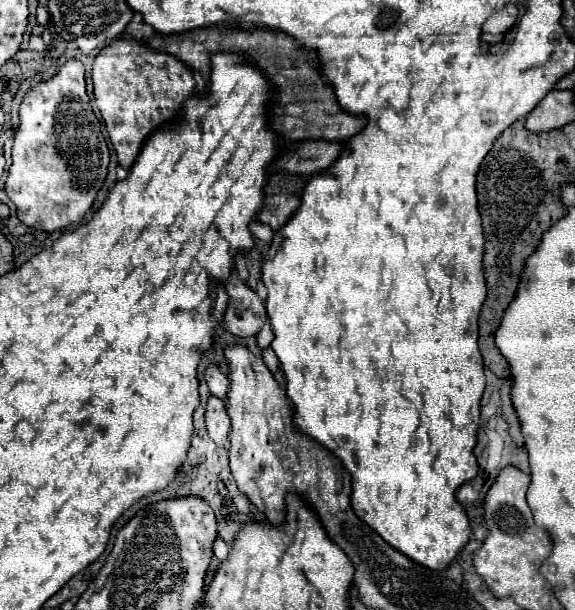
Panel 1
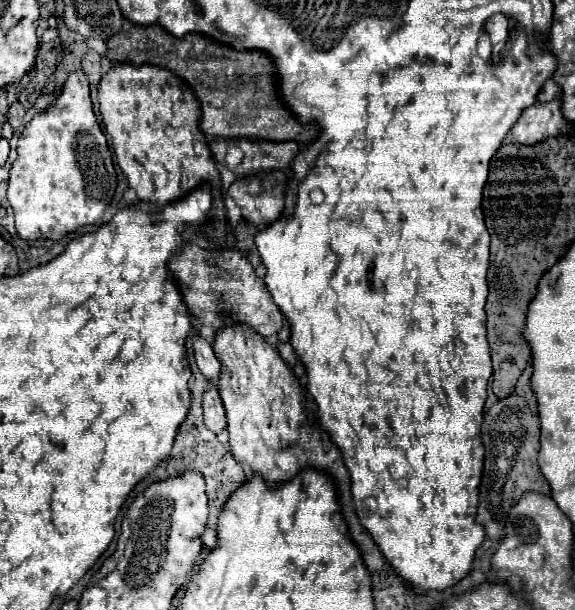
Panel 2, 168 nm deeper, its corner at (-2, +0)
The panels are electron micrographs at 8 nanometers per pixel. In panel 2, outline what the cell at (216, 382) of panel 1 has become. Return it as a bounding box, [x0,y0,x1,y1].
[194,336,220,382]

